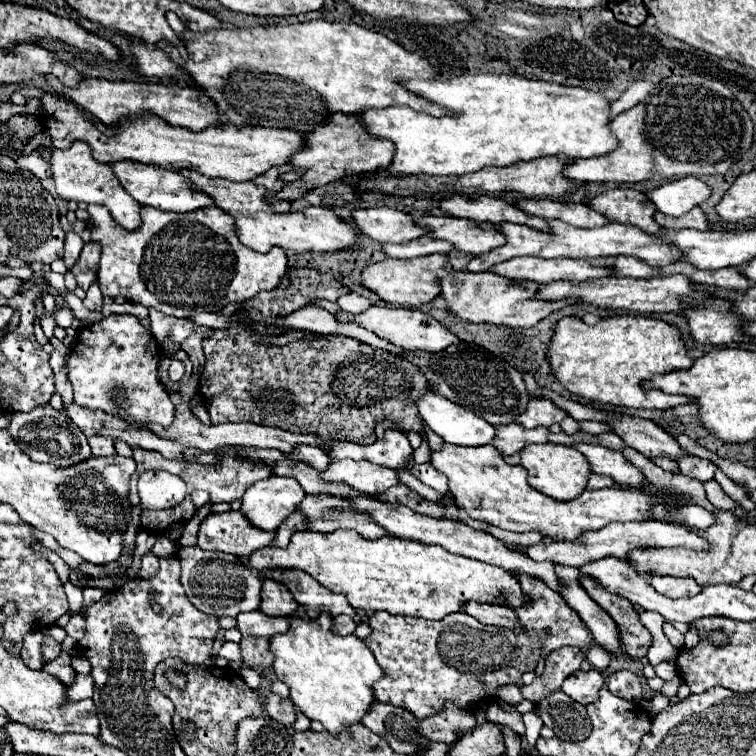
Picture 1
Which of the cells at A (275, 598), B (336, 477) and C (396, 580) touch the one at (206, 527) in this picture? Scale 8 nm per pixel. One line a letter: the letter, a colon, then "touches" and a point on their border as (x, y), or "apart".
A: apart
B: apart
C: touches (256, 550)

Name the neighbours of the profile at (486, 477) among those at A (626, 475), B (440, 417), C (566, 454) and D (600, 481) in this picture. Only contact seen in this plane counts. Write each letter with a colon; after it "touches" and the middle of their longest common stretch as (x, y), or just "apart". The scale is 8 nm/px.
A: touches (630, 486)
B: touches (467, 446)
C: touches (545, 493)
D: touches (600, 488)

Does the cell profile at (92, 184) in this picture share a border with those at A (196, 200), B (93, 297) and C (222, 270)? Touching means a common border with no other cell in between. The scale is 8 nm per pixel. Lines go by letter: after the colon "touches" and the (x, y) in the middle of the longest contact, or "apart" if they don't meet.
A: touches (124, 187)
B: apart
C: touches (116, 220)

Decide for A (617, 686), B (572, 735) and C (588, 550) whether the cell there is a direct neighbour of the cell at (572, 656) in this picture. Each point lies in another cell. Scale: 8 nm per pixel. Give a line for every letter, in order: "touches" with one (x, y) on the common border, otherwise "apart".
A: apart
B: touches (548, 695)
C: apart

